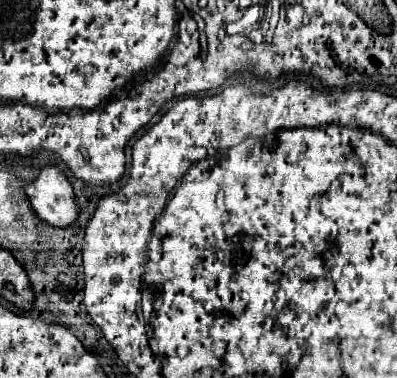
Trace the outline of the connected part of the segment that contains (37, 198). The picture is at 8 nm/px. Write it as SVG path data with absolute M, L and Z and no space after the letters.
M45 167L39 177L25 187L35 213L53 227L69 227L79 219L79 205L67 177L55 167Z

